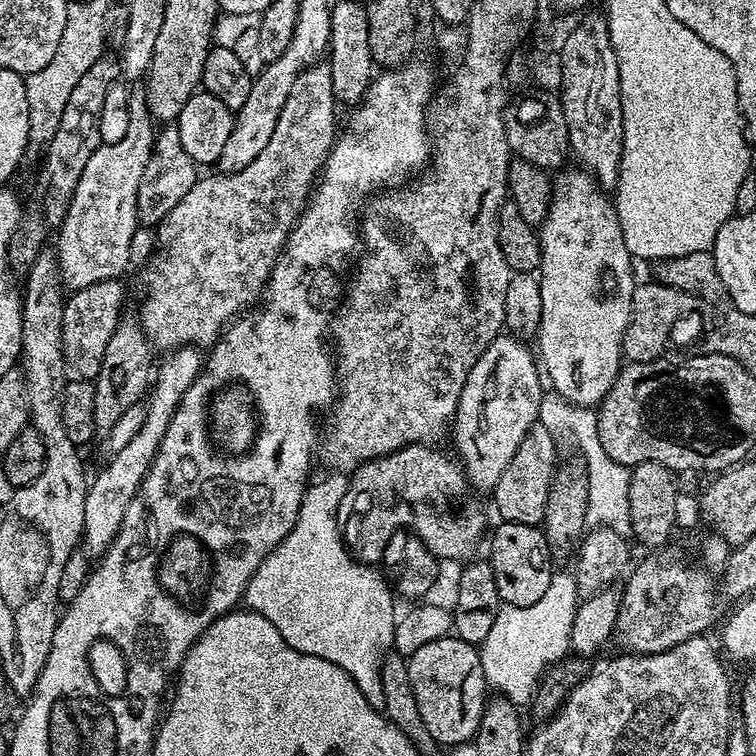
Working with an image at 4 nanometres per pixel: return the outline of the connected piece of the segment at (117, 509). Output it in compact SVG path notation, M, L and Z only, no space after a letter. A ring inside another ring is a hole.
M195 346L177 348L169 351L167 356L168 361L161 368L159 365L154 376L154 383L147 393L146 403L142 408L144 417L142 426L138 426L138 434L134 434L134 438L130 438L130 442L126 442L126 446L122 446L122 450L111 453L112 461L93 480L91 477L88 484L82 544L89 557L103 556L104 551L114 542L114 538L122 526L122 518L126 518L126 506L130 506L134 494L140 489L148 473L148 467L151 466L156 451L160 449L166 426L170 424L178 410L180 399L184 397L186 390L190 390L190 386L202 371L202 352Z

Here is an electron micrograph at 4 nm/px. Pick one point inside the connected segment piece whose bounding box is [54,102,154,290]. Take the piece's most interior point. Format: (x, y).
(95, 243)

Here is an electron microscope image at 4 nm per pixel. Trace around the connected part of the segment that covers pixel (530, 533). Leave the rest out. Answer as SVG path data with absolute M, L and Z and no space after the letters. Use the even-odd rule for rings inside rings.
M500 522L497 525L496 533L492 536L490 563L501 601L514 606L534 606L534 602L538 602L538 598L542 598L550 587L554 575L554 549L548 543L543 527L518 522Z

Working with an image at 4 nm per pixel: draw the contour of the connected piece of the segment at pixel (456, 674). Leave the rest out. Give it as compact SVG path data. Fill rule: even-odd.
M455 634L432 640L407 657L410 686L418 698L418 714L426 722L426 730L441 746L464 744L475 737L486 703L486 681L480 653Z

